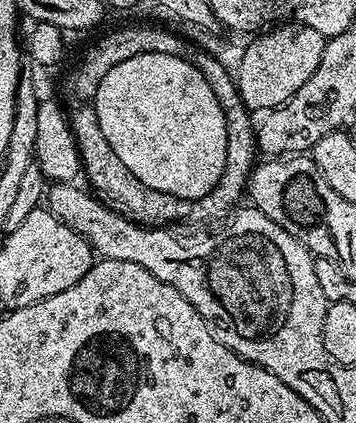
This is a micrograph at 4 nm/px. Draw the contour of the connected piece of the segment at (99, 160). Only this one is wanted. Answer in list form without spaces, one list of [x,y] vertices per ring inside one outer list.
[[[81,103],[77,109],[70,110],[69,120],[71,134],[75,137],[75,145],[79,148],[79,163],[82,176],[87,176],[86,184],[90,192],[102,201],[117,215],[134,221],[144,227],[175,227],[178,221],[186,222],[190,215],[192,202],[181,199],[177,195],[169,195],[165,191],[153,191],[153,187],[145,187],[121,159],[117,159],[117,151],[109,147],[109,139],[105,139],[105,131],[101,131],[101,123],[97,123],[97,111],[94,104]]]

